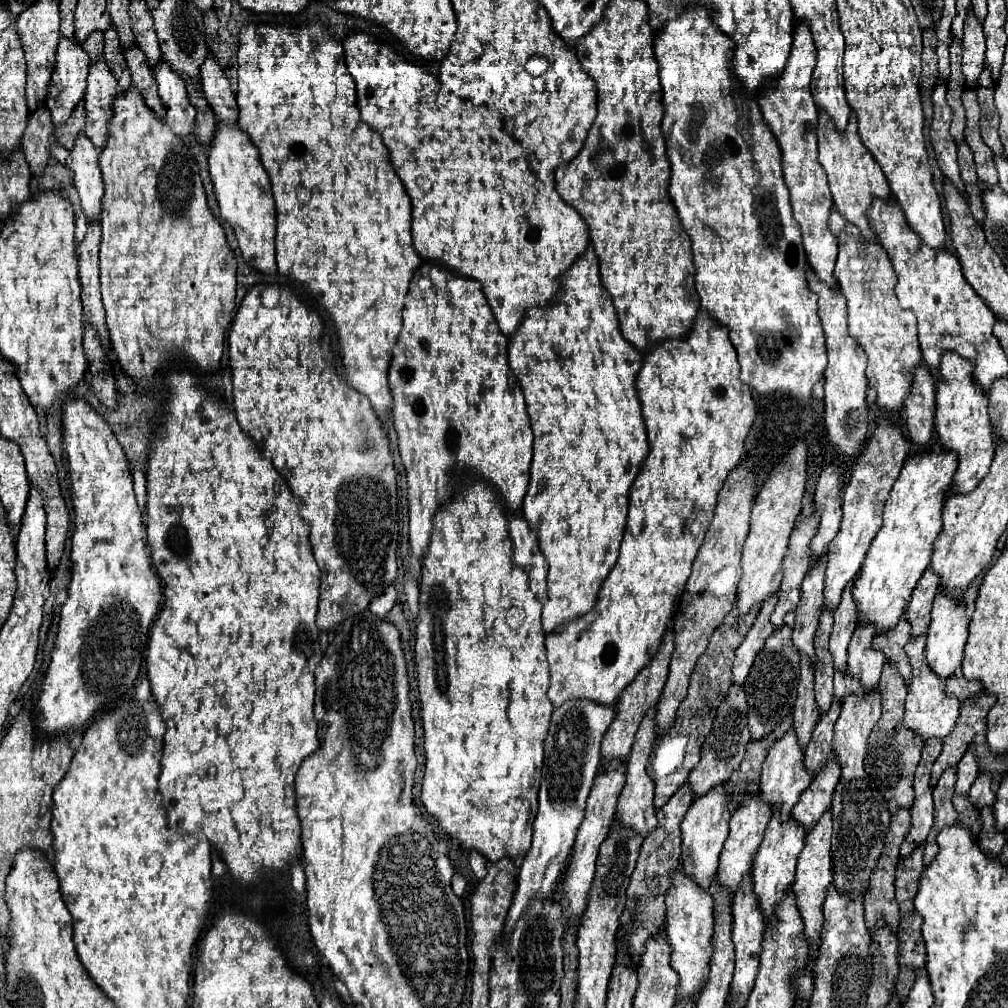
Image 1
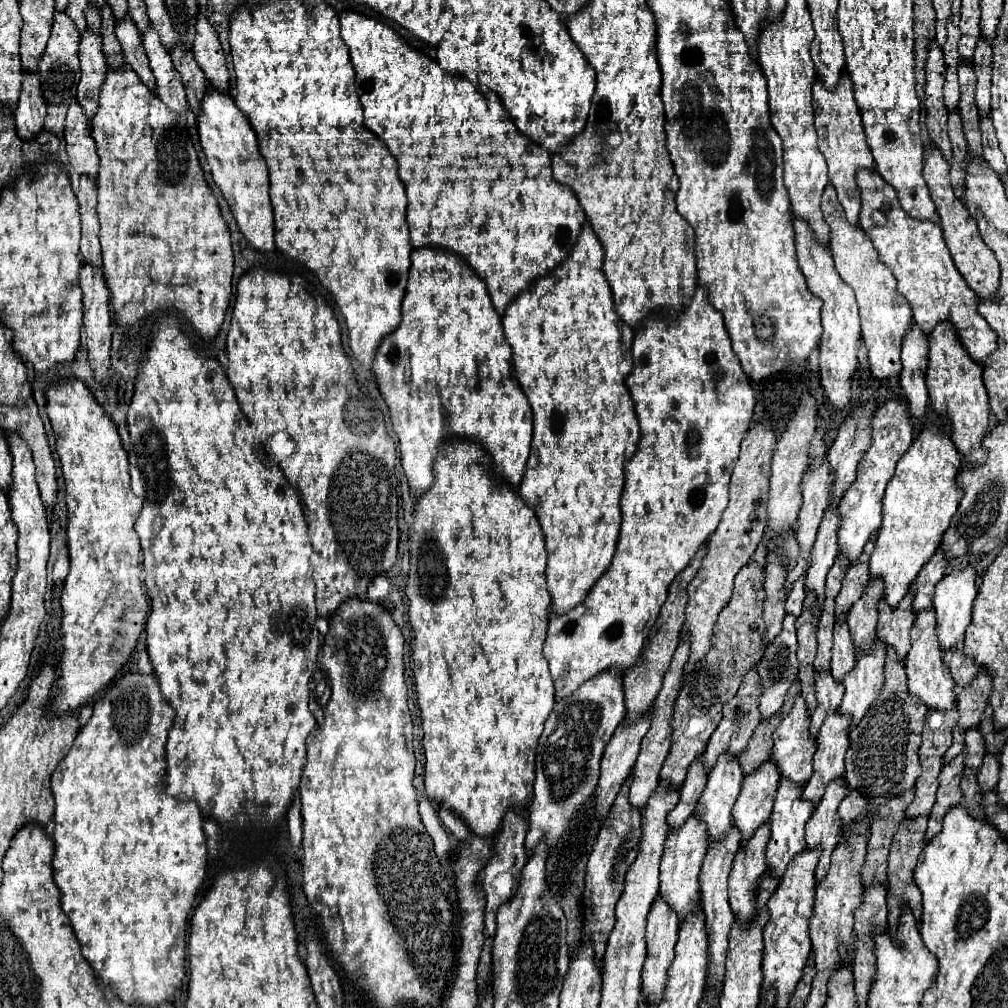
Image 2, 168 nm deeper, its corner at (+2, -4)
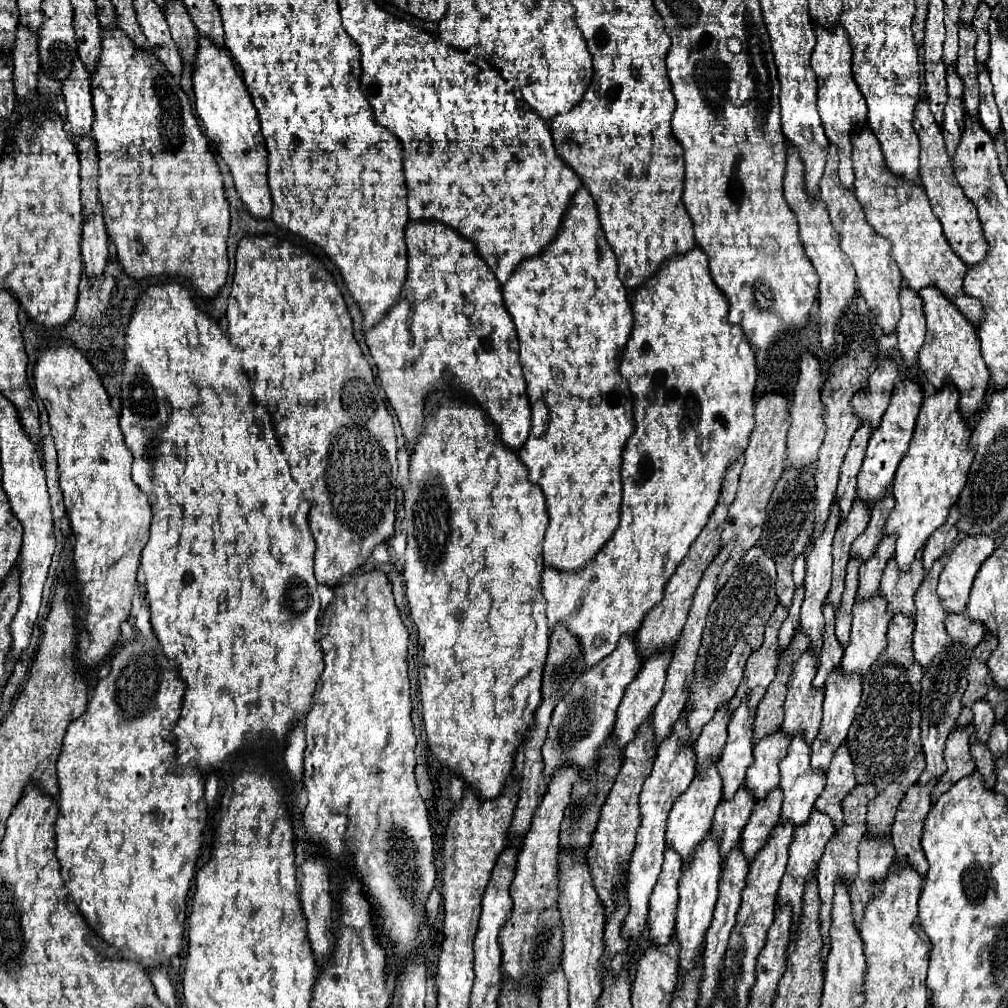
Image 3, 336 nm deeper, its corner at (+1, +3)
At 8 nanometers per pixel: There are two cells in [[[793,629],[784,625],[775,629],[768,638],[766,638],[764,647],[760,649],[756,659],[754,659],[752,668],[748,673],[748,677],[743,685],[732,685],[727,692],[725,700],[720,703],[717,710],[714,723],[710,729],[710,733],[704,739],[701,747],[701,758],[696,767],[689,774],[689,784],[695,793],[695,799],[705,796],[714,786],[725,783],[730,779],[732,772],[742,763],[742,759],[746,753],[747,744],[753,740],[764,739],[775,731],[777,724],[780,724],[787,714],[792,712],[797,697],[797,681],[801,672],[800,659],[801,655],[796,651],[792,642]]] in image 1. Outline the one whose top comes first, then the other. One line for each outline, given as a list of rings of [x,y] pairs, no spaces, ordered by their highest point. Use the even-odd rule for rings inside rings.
[[[784,625],[775,629],[766,638],[764,647],[760,649],[743,687],[747,696],[748,726],[751,739],[764,739],[775,731],[787,714],[792,712],[797,697],[797,681],[801,672],[801,655],[796,651],[792,642],[793,629]]]
[[[732,685],[725,700],[720,703],[710,733],[702,743],[700,761],[689,774],[688,781],[695,793],[695,799],[705,796],[711,788],[729,780],[732,772],[736,771],[742,763],[747,744],[751,741],[748,711],[747,696],[743,685]]]

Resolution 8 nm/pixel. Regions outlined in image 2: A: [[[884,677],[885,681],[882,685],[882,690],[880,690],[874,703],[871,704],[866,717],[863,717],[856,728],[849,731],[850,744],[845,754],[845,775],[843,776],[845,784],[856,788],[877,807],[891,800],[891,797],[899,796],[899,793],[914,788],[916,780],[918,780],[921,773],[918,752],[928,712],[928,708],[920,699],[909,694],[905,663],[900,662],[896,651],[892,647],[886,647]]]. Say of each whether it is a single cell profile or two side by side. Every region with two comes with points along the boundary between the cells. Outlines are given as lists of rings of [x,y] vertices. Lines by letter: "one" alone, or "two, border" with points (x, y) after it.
A: one

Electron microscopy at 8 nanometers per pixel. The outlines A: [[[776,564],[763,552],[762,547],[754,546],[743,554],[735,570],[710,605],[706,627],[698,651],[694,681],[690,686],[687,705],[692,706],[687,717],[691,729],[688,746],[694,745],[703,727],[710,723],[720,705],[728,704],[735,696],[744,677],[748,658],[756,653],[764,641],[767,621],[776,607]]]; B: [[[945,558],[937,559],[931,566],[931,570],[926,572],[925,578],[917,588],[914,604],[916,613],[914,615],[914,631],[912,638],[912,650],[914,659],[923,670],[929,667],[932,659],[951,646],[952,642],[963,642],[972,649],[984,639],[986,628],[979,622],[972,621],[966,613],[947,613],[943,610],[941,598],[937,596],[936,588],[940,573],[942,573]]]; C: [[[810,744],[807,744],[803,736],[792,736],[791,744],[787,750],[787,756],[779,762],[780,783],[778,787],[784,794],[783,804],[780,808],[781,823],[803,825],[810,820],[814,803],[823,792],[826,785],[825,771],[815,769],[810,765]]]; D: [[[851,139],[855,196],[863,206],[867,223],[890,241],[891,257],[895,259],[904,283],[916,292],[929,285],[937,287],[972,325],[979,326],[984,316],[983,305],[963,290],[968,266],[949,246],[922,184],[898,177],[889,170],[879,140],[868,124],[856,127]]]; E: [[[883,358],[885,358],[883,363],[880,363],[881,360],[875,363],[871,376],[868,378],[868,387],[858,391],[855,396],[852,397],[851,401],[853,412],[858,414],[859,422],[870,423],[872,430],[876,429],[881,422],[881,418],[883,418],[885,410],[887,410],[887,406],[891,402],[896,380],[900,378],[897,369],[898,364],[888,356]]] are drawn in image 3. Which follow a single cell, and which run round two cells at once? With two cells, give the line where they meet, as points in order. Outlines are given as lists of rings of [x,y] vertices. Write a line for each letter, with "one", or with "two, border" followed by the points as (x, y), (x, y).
A: one
B: two, border (947, 613), (944, 618), (945, 630), (952, 641)
C: one
D: one
E: one

